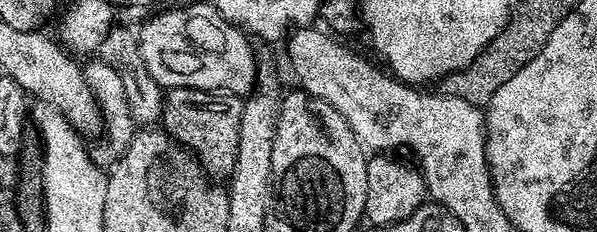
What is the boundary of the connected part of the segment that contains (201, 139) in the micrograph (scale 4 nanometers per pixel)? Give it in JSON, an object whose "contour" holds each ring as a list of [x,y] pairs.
{"contour":[[[173,87],[164,94],[160,124],[178,145],[189,150],[213,179],[229,179],[239,151],[242,98],[205,87]]]}

